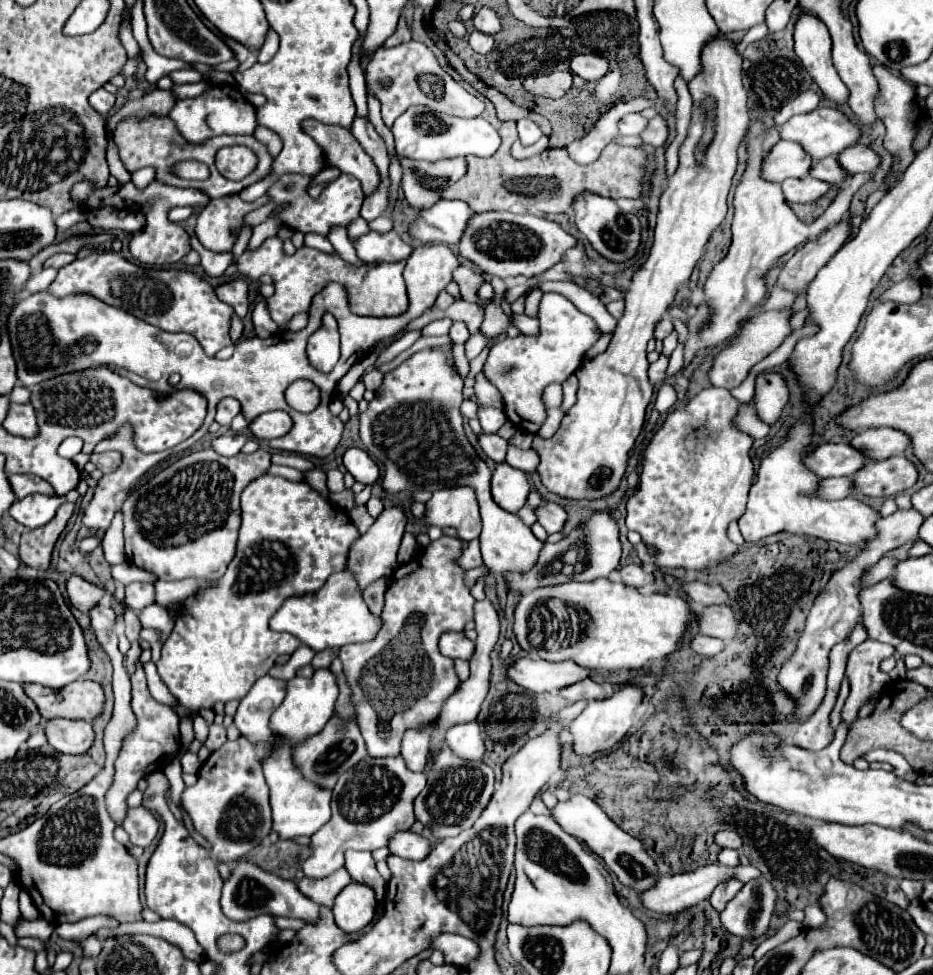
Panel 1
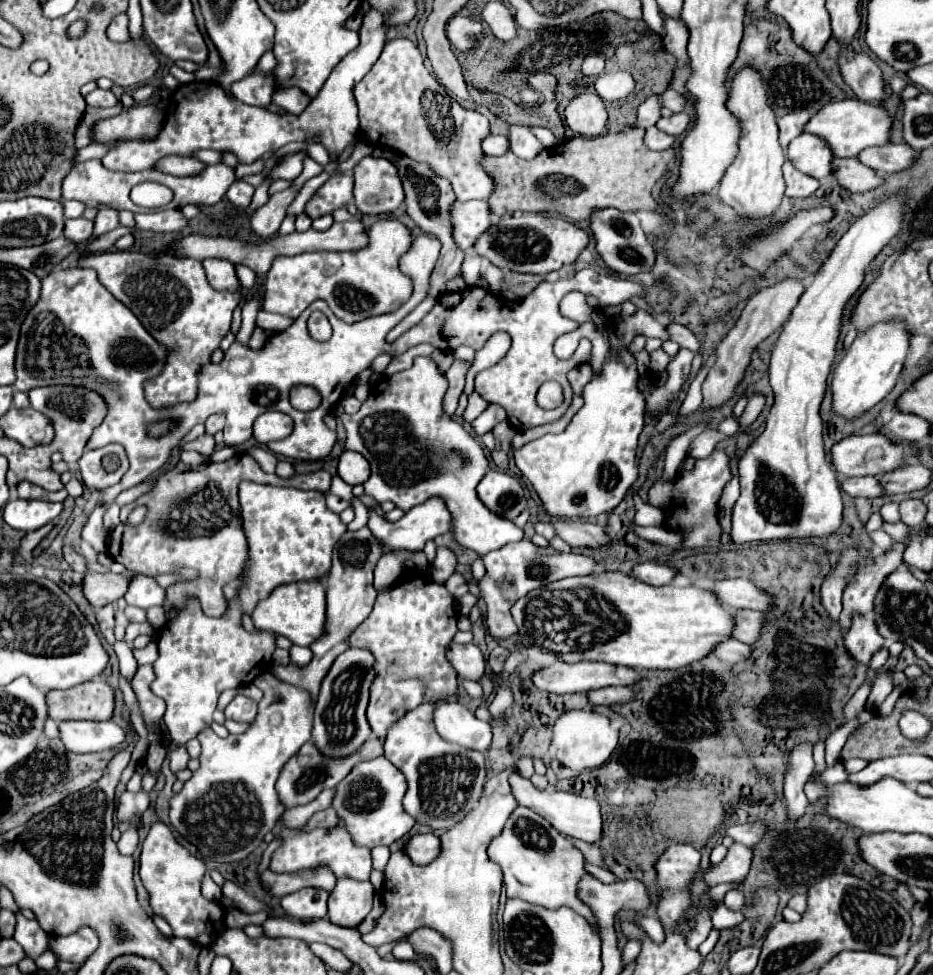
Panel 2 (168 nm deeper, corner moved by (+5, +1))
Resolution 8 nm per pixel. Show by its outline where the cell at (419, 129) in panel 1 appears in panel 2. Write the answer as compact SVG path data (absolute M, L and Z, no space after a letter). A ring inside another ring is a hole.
M489 136L483 140L483 152L487 156L503 156L509 150L509 138L507 136Z

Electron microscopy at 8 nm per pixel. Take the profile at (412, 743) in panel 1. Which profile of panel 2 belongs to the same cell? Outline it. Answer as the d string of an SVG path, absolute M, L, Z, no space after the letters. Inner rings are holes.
M419 704L401 720L391 724L385 740L385 758L407 778L403 808L419 824L449 830L459 824L479 802L485 782L485 756L471 748L461 748L443 740L431 720L433 706Z

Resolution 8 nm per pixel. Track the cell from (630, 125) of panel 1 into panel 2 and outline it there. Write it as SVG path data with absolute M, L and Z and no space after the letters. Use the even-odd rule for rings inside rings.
M653 94L649 96L637 110L637 124L639 128L649 128L653 124L657 124L657 120L661 118L661 102L659 102L659 96Z

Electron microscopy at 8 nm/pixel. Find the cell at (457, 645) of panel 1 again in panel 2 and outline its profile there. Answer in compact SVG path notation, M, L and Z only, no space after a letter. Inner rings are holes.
M451 644L447 650L447 660L457 670L461 680L479 682L485 674L485 658L475 644Z

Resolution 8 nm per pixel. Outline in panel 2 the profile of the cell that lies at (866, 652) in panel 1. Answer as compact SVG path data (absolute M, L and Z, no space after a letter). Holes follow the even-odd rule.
M853 614L851 620L851 628L845 634L845 648L849 650L849 654L861 662L861 664L869 664L871 656L885 646L883 636L877 632L875 620L867 618L867 616L857 616Z

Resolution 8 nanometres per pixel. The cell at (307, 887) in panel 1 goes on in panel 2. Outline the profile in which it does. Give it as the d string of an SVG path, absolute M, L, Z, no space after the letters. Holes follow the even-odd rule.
M305 888L293 892L281 900L281 910L285 916L309 920L309 918L323 918L327 916L327 898L329 894L315 888Z

